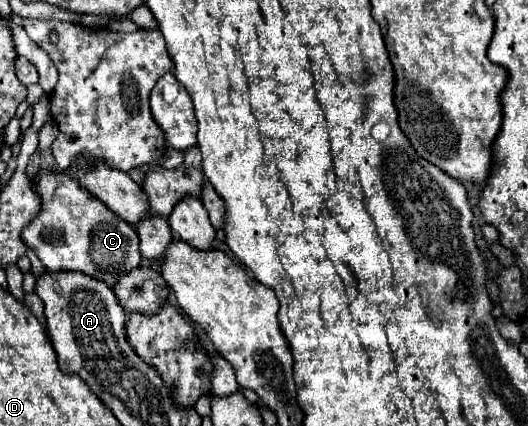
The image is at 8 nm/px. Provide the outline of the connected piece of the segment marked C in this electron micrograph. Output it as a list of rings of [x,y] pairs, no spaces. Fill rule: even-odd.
[[[40,169],[34,175],[34,191],[40,195],[42,207],[32,223],[22,229],[20,237],[34,249],[48,271],[80,271],[112,287],[122,275],[128,275],[140,265],[138,233],[84,187],[80,189],[80,183],[74,177]]]

